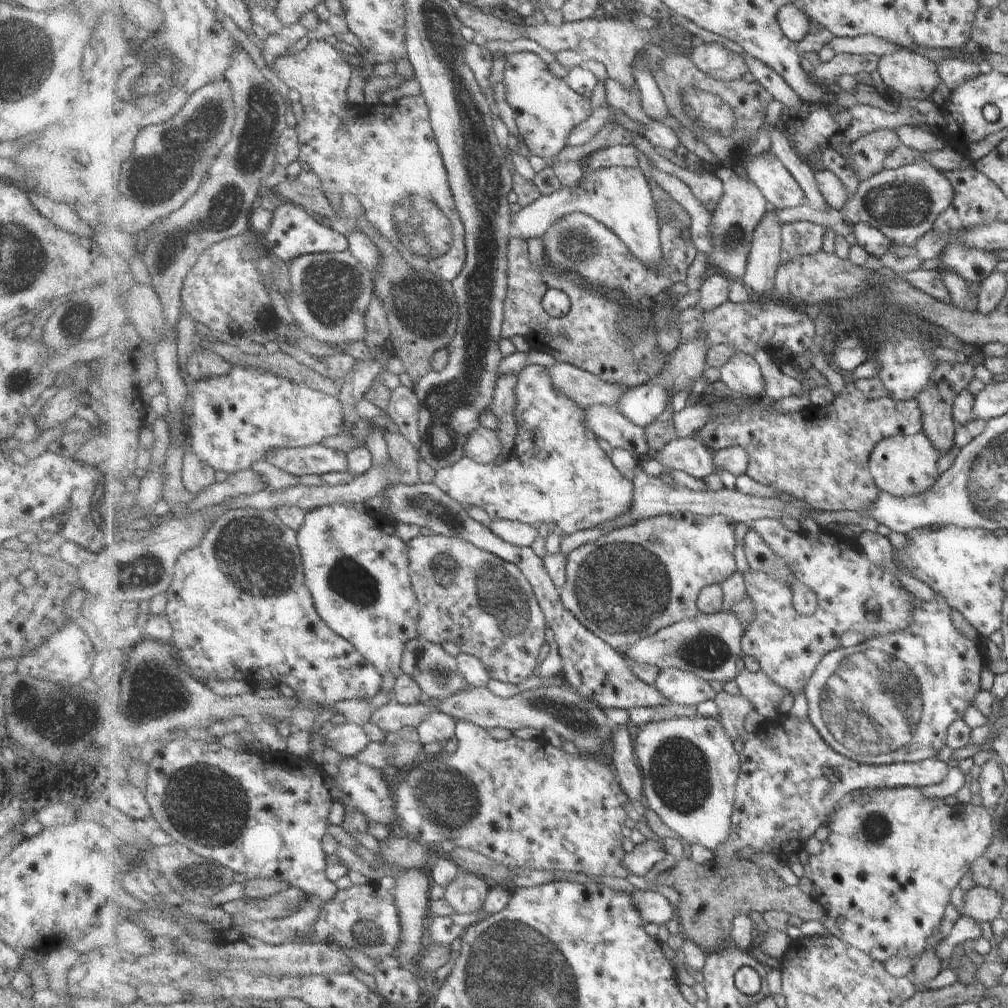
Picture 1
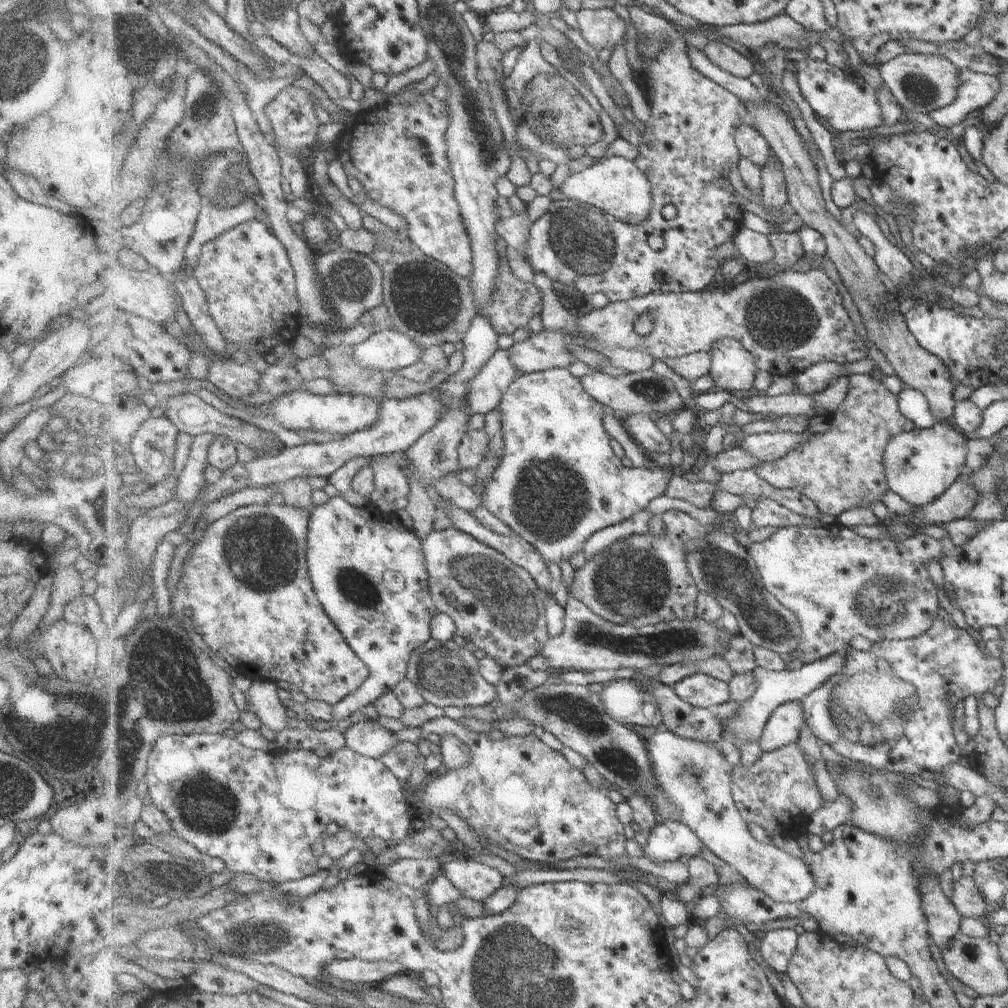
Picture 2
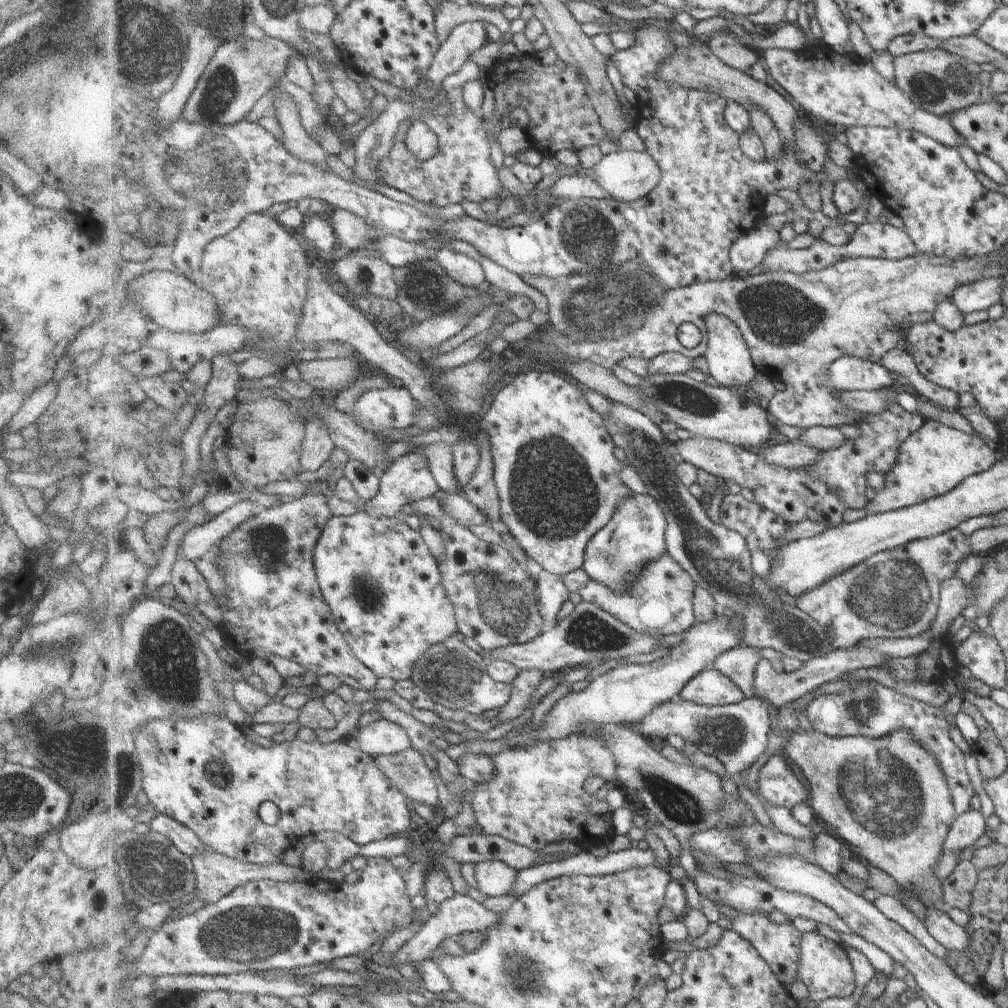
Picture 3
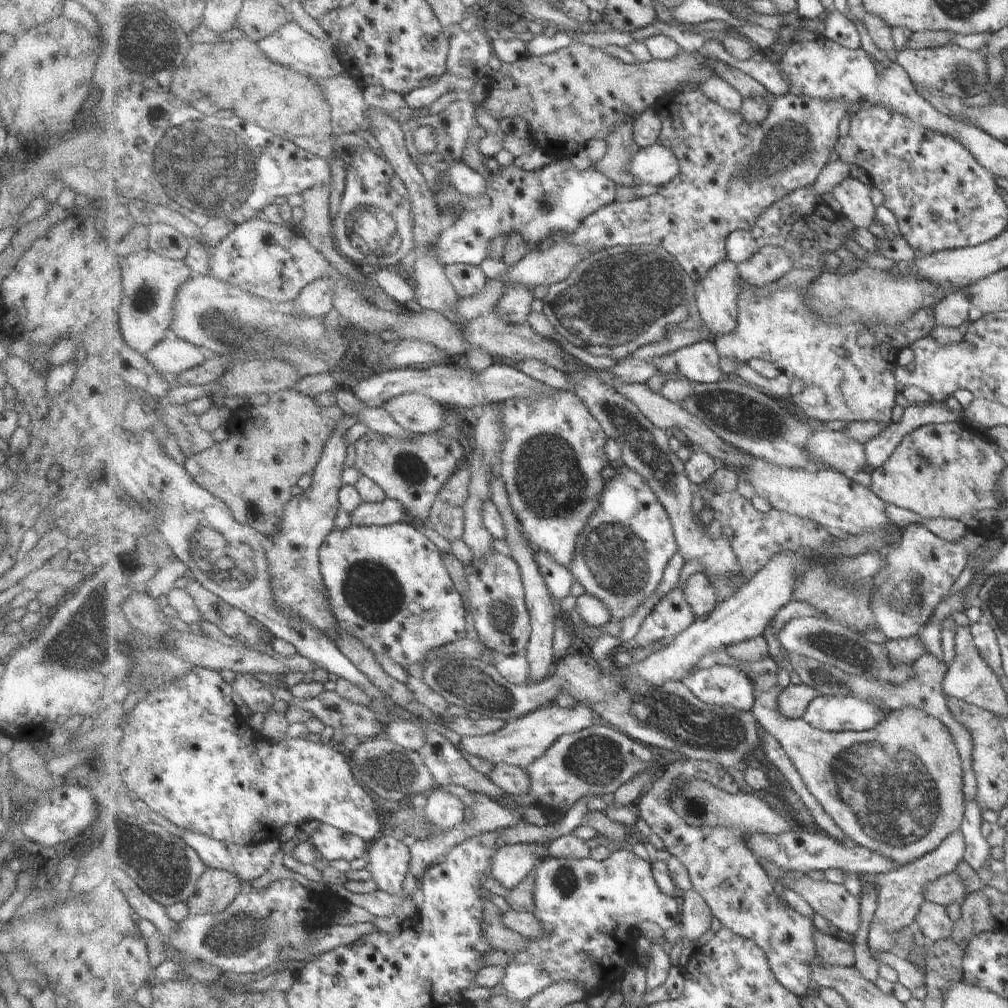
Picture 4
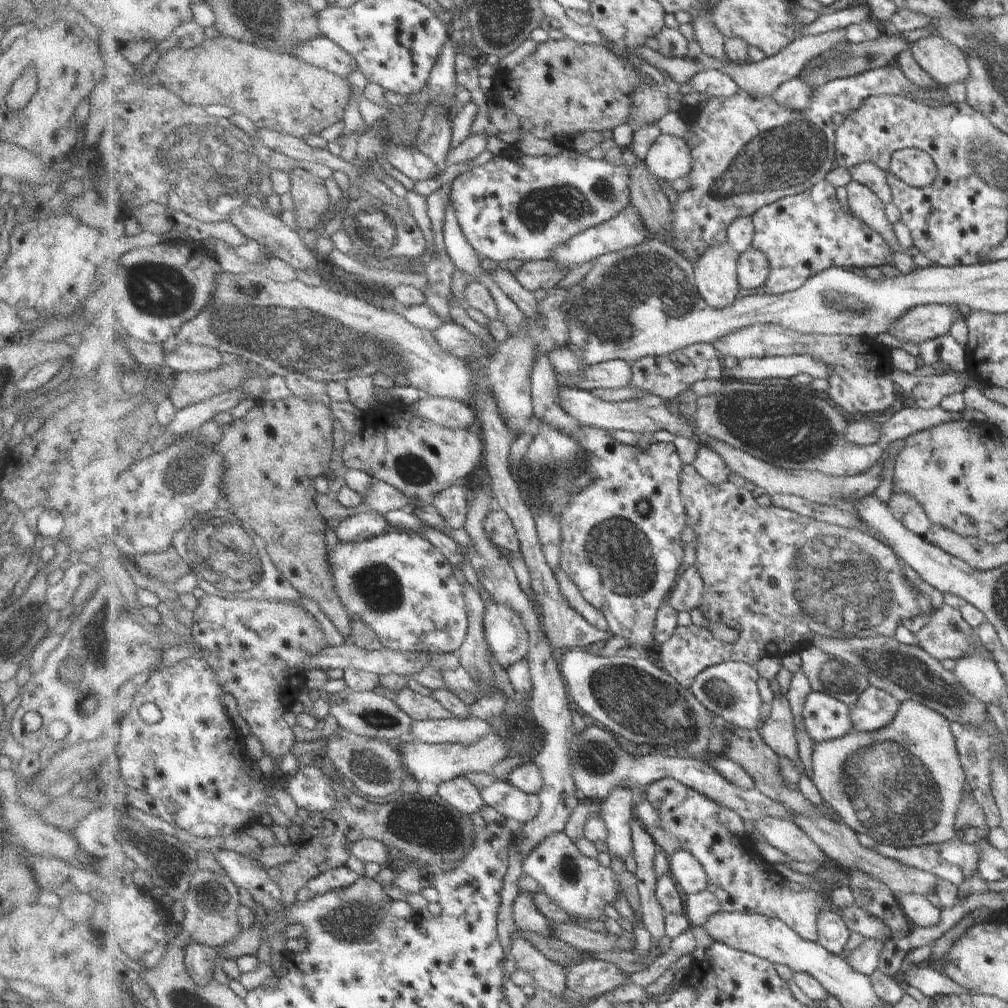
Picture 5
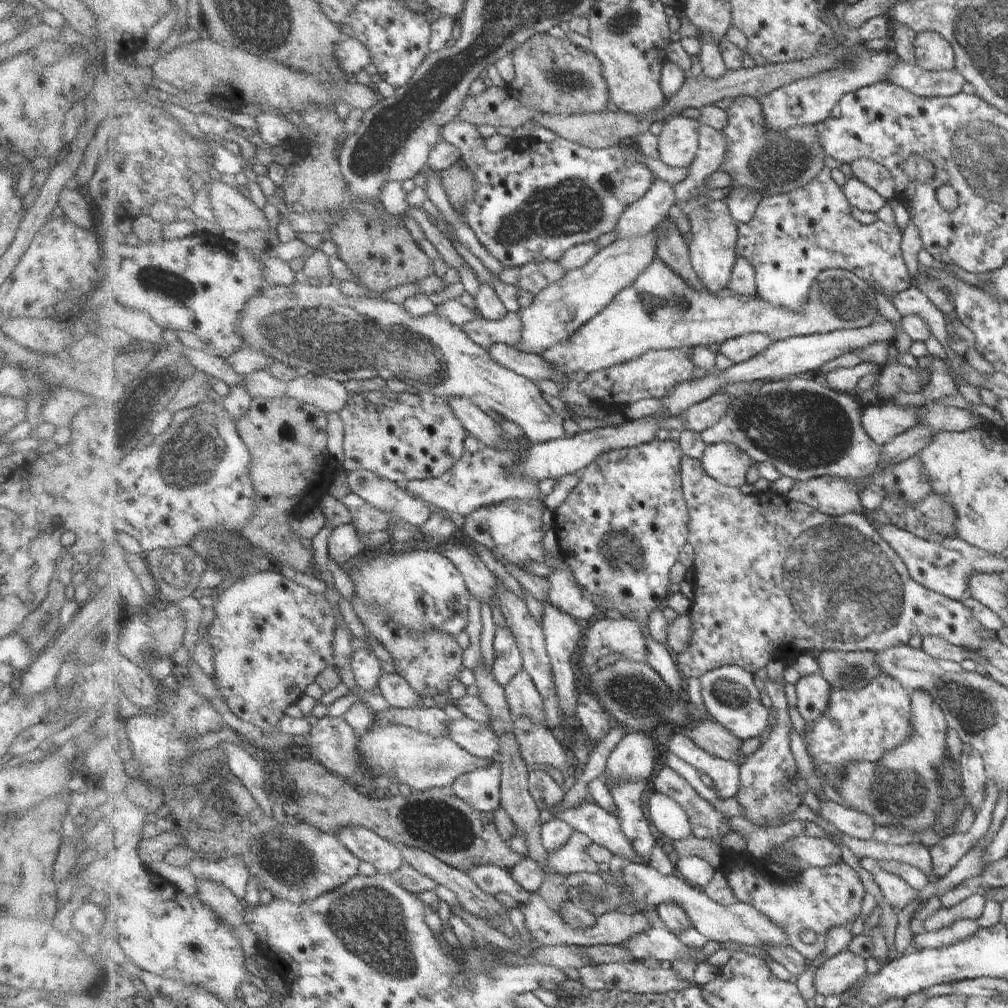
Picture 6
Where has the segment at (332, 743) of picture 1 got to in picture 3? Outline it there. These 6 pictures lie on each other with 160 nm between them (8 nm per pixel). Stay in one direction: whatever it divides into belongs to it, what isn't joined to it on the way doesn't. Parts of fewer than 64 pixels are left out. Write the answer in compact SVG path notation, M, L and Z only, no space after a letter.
M383 718L361 728L352 743L373 758L414 748L405 728Z

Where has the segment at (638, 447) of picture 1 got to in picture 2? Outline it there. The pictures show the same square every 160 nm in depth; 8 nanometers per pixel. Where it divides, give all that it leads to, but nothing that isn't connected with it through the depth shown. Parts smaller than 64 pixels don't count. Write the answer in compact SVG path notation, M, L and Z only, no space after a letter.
M629 415L623 418L619 417L619 419L626 426L629 434L651 457L663 452L667 452L667 454L673 452L671 440L659 430L654 417L649 415Z

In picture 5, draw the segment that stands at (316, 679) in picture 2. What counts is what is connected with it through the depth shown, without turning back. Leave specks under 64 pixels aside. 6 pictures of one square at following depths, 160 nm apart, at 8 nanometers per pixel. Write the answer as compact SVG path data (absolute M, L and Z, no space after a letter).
M560 386L560 399L562 407L574 416L582 425L594 426L605 430L629 430L638 433L653 433L657 430L666 430L675 436L695 438L697 435L697 422L693 417L685 418L678 413L671 412L665 406L649 407L641 406L634 401L603 401L595 398L590 391L581 389L566 389Z

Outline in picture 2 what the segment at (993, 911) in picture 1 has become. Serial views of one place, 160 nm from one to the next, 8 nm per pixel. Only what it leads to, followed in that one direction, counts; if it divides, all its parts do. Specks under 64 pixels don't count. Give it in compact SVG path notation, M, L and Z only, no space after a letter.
M964 875L952 882L948 900L961 917L979 918L986 909L985 901L972 877Z

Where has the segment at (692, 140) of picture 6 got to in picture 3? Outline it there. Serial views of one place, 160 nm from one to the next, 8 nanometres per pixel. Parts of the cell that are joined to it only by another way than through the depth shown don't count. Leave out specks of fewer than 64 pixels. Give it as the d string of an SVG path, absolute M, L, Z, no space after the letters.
M619 148L619 150L605 155L593 170L595 170L593 180L610 194L610 198L630 203L655 190L662 179L659 163L646 150L626 151Z

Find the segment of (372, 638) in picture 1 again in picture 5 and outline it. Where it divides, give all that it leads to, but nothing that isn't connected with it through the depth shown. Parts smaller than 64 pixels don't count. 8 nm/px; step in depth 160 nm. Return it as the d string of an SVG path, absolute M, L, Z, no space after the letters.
M390 529L381 536L376 536L366 541L340 542L334 548L334 551L330 555L327 555L327 560L329 561L334 583L336 584L336 591L339 593L340 599L344 601L345 608L348 608L349 616L352 620L368 624L368 627L371 627L377 633L377 636L382 640L385 647L394 651L407 651L410 653L452 652L456 654L465 642L465 637L468 635L470 627L470 620L468 619L464 588L457 582L457 578L453 574L453 565L449 562L449 559L436 545L431 544L423 534L416 531Z

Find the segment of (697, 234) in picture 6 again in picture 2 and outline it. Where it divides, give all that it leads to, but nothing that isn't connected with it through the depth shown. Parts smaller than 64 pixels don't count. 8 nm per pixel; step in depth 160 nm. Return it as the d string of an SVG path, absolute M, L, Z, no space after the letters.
M725 337L713 343L709 354L712 356L709 376L714 381L714 389L727 390L738 396L755 391L753 382L760 368L741 341Z

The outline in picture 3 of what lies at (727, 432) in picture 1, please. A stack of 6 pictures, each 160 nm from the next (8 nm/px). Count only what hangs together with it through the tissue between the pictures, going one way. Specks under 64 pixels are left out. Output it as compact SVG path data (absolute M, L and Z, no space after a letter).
M898 388L885 389L890 394L890 401L892 404L890 408L879 414L868 414L856 426L862 431L862 435L856 439L848 439L848 441L840 446L838 449L831 449L823 451L820 459L815 465L810 465L805 469L809 469L810 473L821 482L824 482L828 487L833 487L848 503L850 508L867 508L870 500L865 496L865 488L867 488L868 478L867 474L870 472L880 472L884 475L892 471L892 466L897 462L897 451L899 446L912 435L919 427L923 426L924 418L917 413L908 413L897 404L895 400Z

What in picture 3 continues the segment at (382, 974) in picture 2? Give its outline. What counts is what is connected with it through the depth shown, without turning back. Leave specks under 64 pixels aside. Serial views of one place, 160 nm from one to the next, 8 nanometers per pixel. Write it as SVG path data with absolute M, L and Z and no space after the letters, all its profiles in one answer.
M457 893L453 898L446 900L443 904L440 904L440 911L435 916L430 916L425 924L422 926L421 930L413 936L410 940L408 940L397 952L395 952L395 965L403 962L410 962L412 964L412 960L425 960L429 959L430 954L445 940L445 938L454 938L457 935L469 932L469 931L486 931L489 929L494 929L501 926L501 923L504 922L504 918L502 914L493 912L489 910L489 907L486 907L483 903L479 903L473 898L470 898L468 895L462 895Z

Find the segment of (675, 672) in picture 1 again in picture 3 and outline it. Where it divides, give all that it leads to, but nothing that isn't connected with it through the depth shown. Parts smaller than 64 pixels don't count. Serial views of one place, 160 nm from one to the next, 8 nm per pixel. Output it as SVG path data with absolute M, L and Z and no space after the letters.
M711 667L690 680L679 696L698 705L732 705L743 702L746 694L725 673Z

